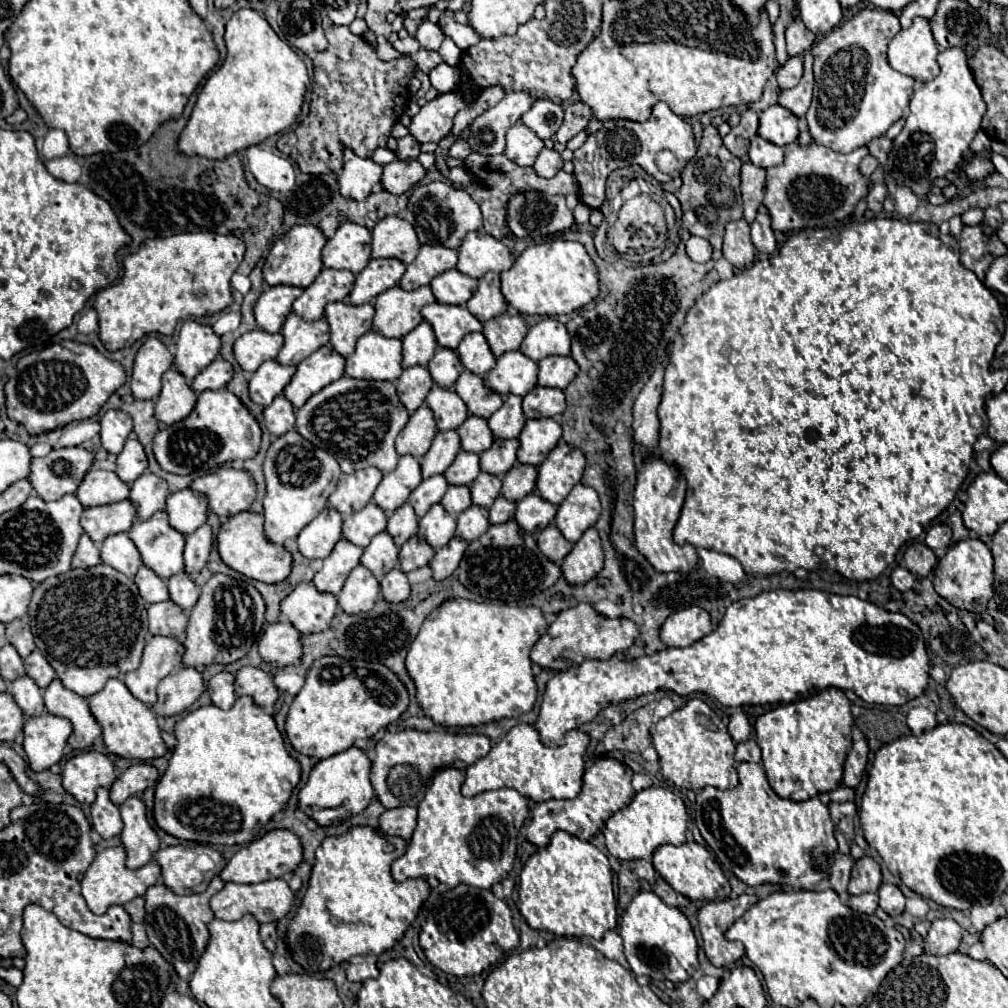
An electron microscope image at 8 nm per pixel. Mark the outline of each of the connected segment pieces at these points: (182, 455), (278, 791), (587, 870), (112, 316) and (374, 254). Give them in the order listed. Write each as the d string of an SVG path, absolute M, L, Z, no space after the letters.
M221 388L201 392L193 412L185 420L159 430L153 442L153 454L159 466L171 474L201 476L225 462L253 458L259 450L259 444L261 428L257 420L235 394L231 394L227 388Z
M241 696L229 710L201 706L175 726L177 746L155 788L153 818L167 834L199 844L245 844L289 800L301 768L289 756L273 716Z
M557 830L551 836L551 842L537 850L521 870L519 880L519 910L527 924L535 930L547 930L557 936L593 936L597 940L603 938L605 932L617 926L617 906L611 886L611 866L607 856L589 842L579 840L577 836Z
M185 232L143 242L137 252L123 258L121 282L97 292L95 310L103 346L107 350L121 350L147 334L171 336L187 316L201 318L229 308L233 304L229 280L243 254L245 246L239 238L215 232Z
M397 216L379 220L371 236L371 258L397 258L403 264L409 264L421 248L413 226Z

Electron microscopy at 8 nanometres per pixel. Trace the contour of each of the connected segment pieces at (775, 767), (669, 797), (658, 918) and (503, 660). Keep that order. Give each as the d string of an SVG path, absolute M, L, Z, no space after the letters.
M827 688L811 698L777 706L757 718L755 732L763 752L763 766L771 788L781 798L803 802L841 784L843 762L853 744L853 716L849 708L851 704L843 690Z
M651 786L647 790L641 790L633 796L633 800L617 810L607 822L605 822L605 846L611 856L619 860L649 860L653 852L663 844L679 846L685 842L685 830L687 830L687 812L683 800L665 790Z
M639 892L631 900L623 914L619 934L625 942L625 958L637 976L685 982L699 966L697 940L689 920L677 908L667 906L655 892Z
M453 598L435 608L423 622L413 640L405 668L417 688L417 704L437 726L481 726L501 718L519 718L529 712L537 700L537 686L531 672L529 652L533 644L545 634L547 624L535 606L497 606L485 602L471 602Z

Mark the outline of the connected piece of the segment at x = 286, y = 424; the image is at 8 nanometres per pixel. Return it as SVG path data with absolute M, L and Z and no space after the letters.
M281 394L273 400L271 406L267 406L263 410L265 416L265 426L271 434L275 436L283 436L285 432L295 428L295 410L291 406L291 402L287 402L287 398Z

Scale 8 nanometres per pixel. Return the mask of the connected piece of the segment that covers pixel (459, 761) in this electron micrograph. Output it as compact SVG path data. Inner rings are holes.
M419 730L387 732L375 744L375 756L371 762L371 784L383 808L417 806L431 784L431 776L439 768L449 766L465 772L467 766L487 756L489 748L491 748L489 740L479 734L449 734L449 732L419 732ZM393 768L397 768L399 772L395 774L395 780L391 780L389 784L389 774Z

